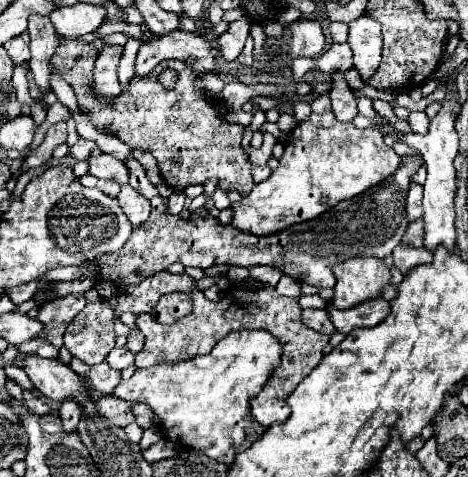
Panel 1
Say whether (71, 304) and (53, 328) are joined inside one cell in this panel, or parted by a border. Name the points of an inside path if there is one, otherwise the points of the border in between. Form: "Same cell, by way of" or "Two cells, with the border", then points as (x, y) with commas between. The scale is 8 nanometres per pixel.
Same cell, by way of (62, 312)

